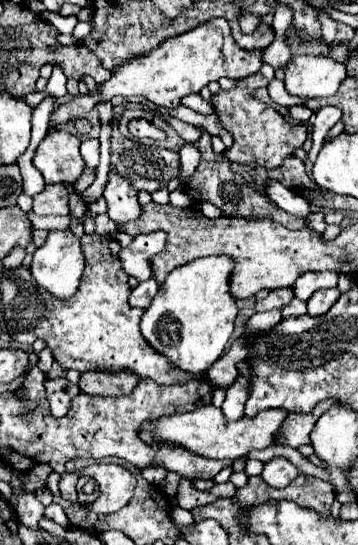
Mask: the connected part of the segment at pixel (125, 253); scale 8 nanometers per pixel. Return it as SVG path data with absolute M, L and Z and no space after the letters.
M157 231L157 233L149 233L149 235L137 235L129 247L123 247L119 251L119 261L123 265L123 271L131 277L135 277L137 281L145 281L151 277L151 265L149 265L149 257L153 257L155 253L161 253L161 249L165 247L165 233Z

